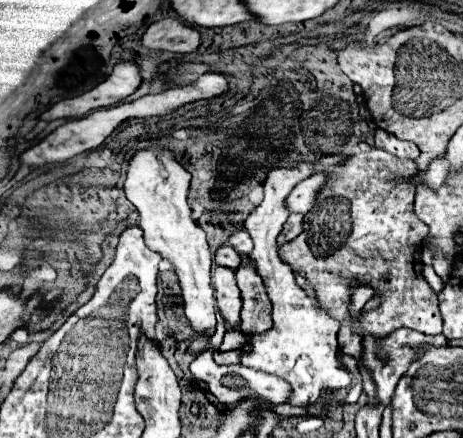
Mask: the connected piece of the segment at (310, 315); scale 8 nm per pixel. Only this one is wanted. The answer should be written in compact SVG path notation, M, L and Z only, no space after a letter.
M302 164L302 168L288 166L288 168L276 168L268 174L264 182L264 200L260 206L256 206L248 218L242 222L242 228L250 234L254 242L254 250L248 254L248 260L260 274L266 294L272 300L272 318L274 328L256 334L250 340L250 352L244 352L240 356L240 364L264 370L268 374L276 374L284 378L292 390L296 392L296 398L292 398L292 406L310 406L318 400L320 392L334 390L334 388L350 388L352 376L338 360L338 326L320 310L320 304L314 296L306 294L294 280L294 272L288 264L282 262L276 248L276 238L282 230L284 220L288 214L284 214L284 198L290 194L290 190L304 178L312 174L312 164Z

